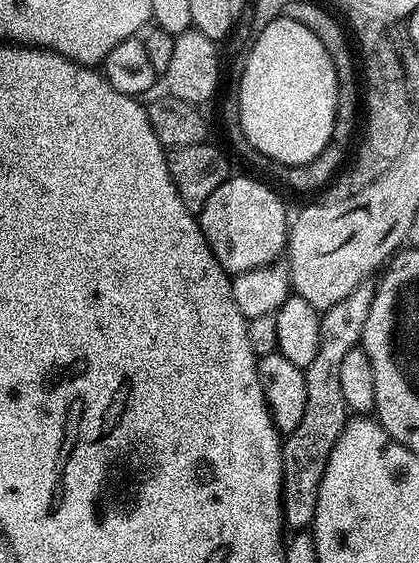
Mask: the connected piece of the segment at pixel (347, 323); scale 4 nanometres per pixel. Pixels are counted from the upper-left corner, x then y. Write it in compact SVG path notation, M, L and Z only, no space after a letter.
M361 283L344 301L336 301L332 309L320 315L320 349L312 365L304 368L308 385L308 405L304 405L304 418L282 441L282 517L287 528L306 529L314 522L320 481L328 465L328 457L348 422L348 408L344 392L340 389L340 364L344 356L362 342L364 321L372 307L374 283Z

